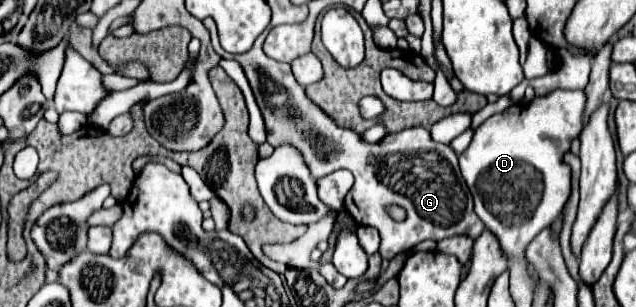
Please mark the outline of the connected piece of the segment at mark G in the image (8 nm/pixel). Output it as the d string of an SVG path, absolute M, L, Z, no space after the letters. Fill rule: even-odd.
M208 17L204 19L204 26L210 30L214 50L222 58L234 58L244 66L244 72L252 84L254 96L266 120L268 142L272 146L280 146L282 142L296 146L302 152L314 178L322 178L338 168L346 168L354 174L354 186L348 192L346 210L356 220L356 224L374 226L380 232L382 258L392 260L396 254L408 252L424 240L438 242L458 234L470 238L482 234L484 224L474 212L472 194L460 174L456 152L448 144L432 140L428 128L412 126L398 134L386 134L376 144L366 144L362 142L360 134L338 128L330 116L326 116L312 100L308 100L304 88L294 80L292 68L288 64L270 64L270 58L262 52L266 36L260 36L254 42L254 48L244 54L228 54L218 42L215 21ZM274 92L286 92L284 106L272 106ZM392 204L406 210L406 220L398 222L388 214L386 208Z

